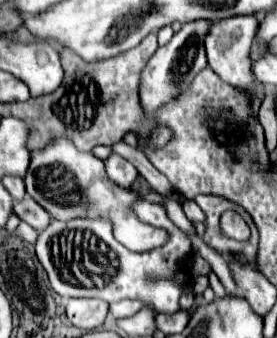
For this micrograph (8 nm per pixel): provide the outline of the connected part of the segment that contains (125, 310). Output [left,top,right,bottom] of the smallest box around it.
[110,301,146,319]

